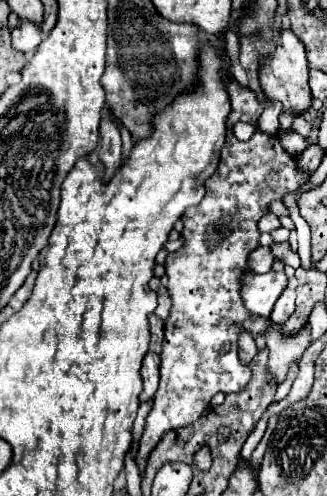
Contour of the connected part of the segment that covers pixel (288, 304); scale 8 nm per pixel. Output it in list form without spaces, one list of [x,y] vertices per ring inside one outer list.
[[[287,288],[281,294],[281,298],[277,300],[277,304],[275,304],[273,312],[271,312],[271,320],[275,324],[285,324],[289,320],[289,316],[293,314],[293,310],[295,310],[295,290]]]

